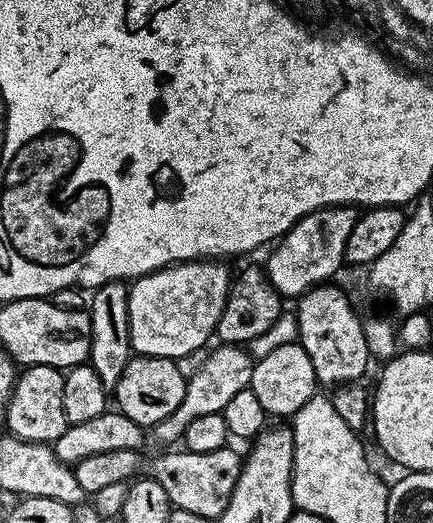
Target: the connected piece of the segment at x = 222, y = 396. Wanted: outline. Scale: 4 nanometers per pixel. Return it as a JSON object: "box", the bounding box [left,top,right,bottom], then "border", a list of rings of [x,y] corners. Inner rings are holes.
{"box":[148,344,255,447],"border":[[[218,344],[216,348],[217,350],[206,361],[202,360],[198,364],[197,370],[187,378],[183,403],[179,403],[179,407],[175,407],[175,411],[171,415],[167,415],[167,419],[163,419],[158,425],[152,426],[148,430],[148,440],[150,437],[155,444],[161,445],[157,447],[176,446],[173,444],[176,441],[178,444],[185,436],[187,423],[199,419],[199,415],[223,413],[224,407],[239,391],[249,388],[249,380],[253,374],[255,361],[248,348],[223,344]]]}

